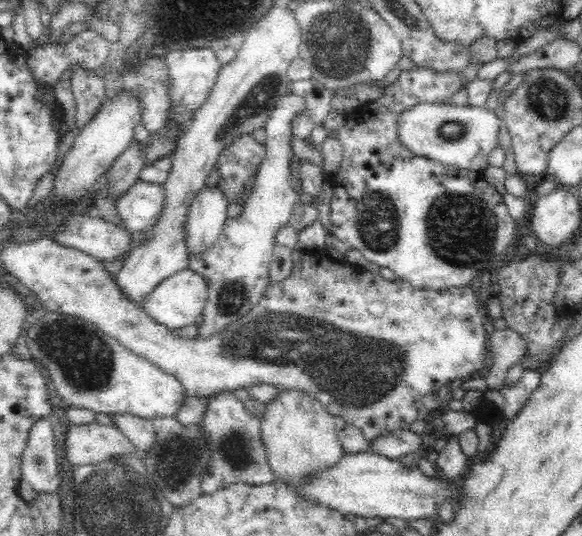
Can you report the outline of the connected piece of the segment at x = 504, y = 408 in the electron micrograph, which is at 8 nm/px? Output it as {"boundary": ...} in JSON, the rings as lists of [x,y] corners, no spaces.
{"boundary":[[[526,368],[511,386],[504,385],[499,391],[482,389],[483,402],[495,407],[500,415],[510,420],[528,402],[539,382],[540,374],[536,370]]]}

